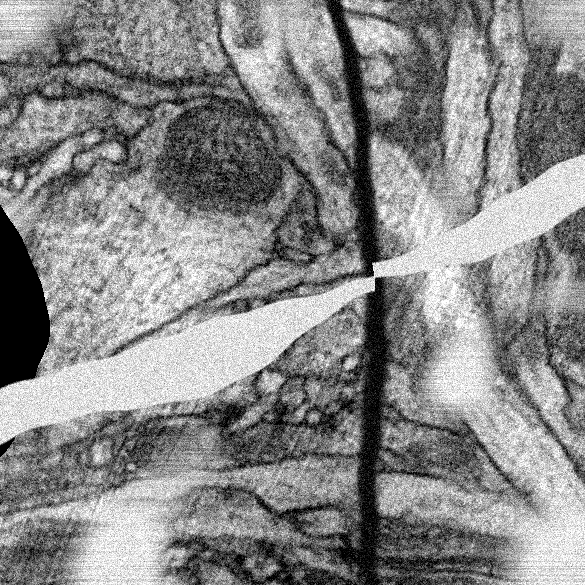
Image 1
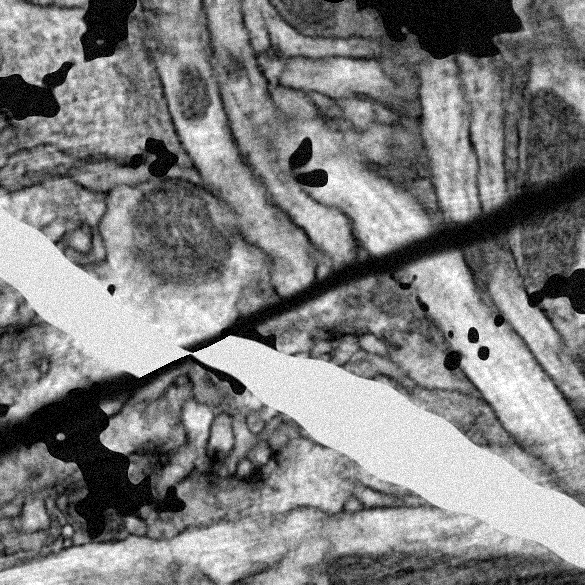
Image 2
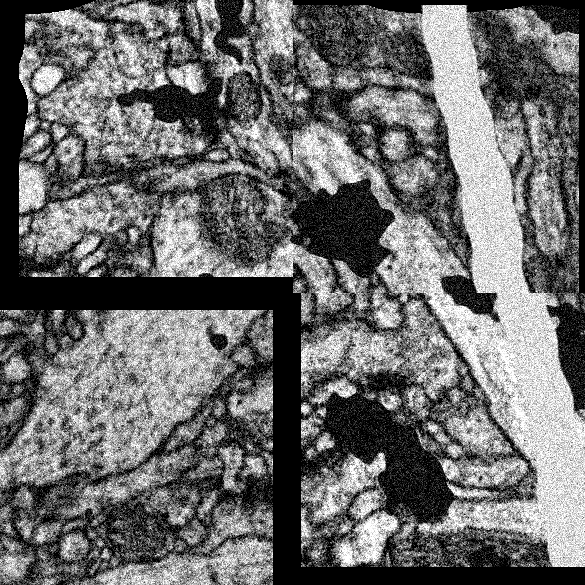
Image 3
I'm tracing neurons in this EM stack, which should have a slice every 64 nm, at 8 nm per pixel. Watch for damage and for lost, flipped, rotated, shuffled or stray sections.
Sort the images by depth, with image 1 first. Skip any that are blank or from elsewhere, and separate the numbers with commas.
1, 2, 3

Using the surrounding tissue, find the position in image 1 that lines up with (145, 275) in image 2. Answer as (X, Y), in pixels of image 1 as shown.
(183, 186)

